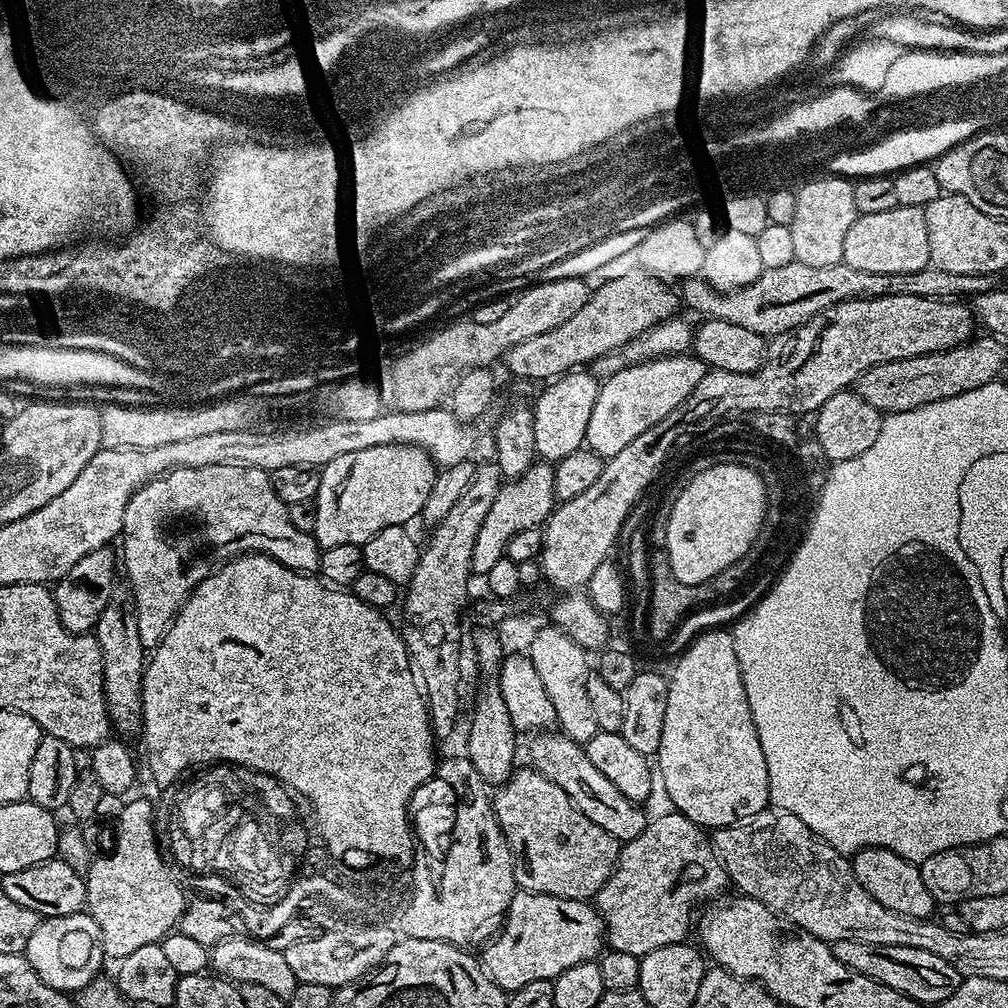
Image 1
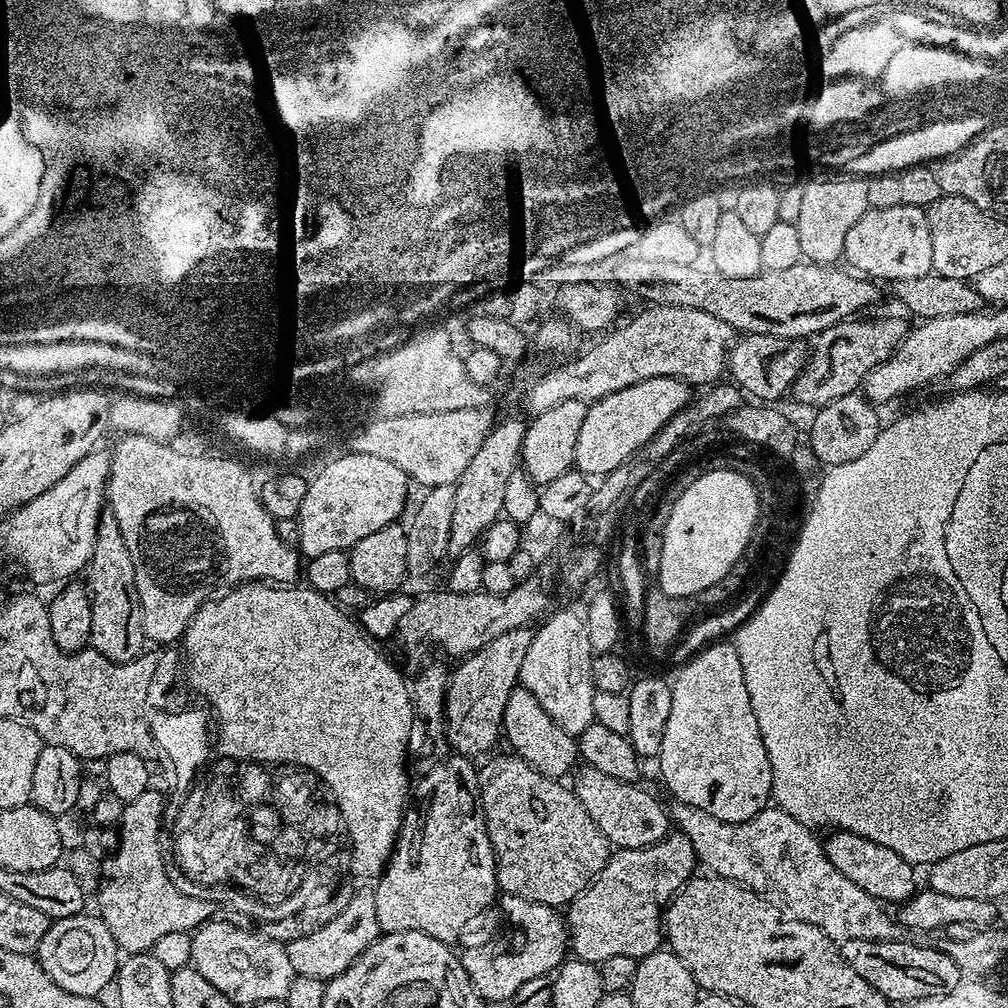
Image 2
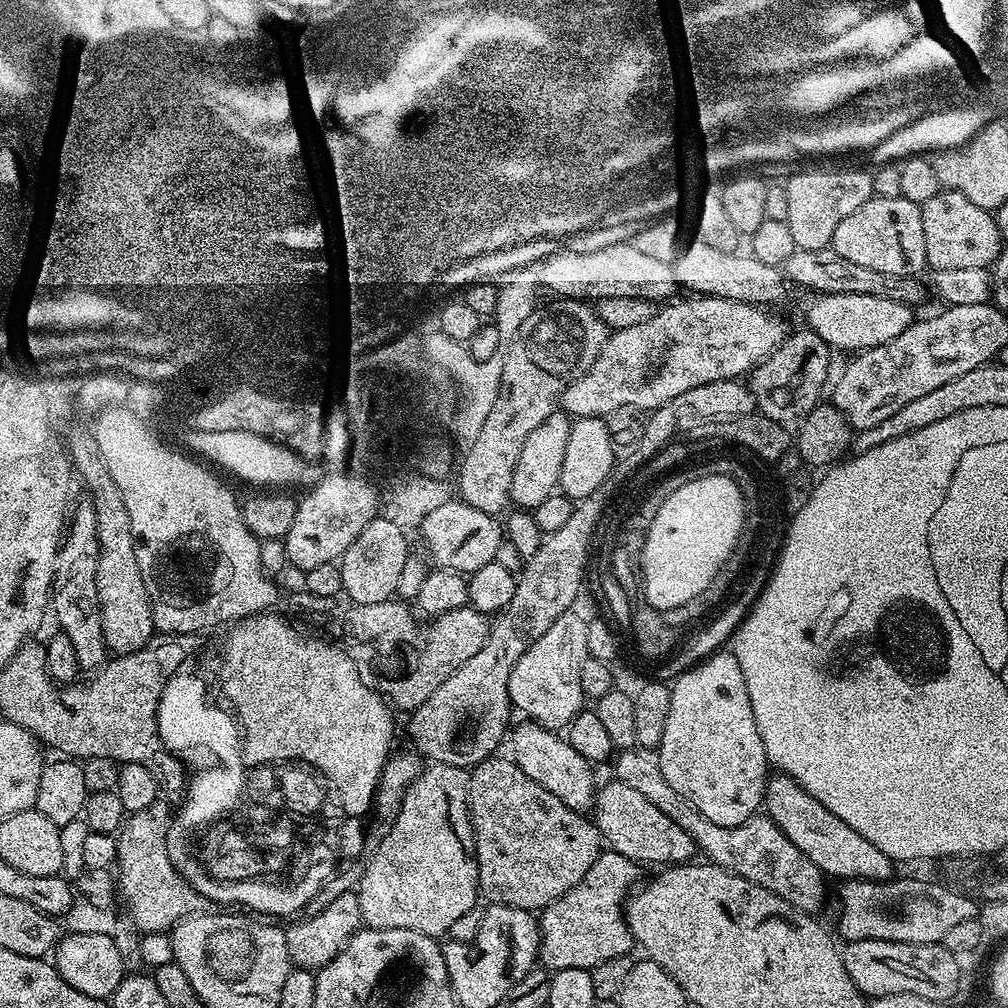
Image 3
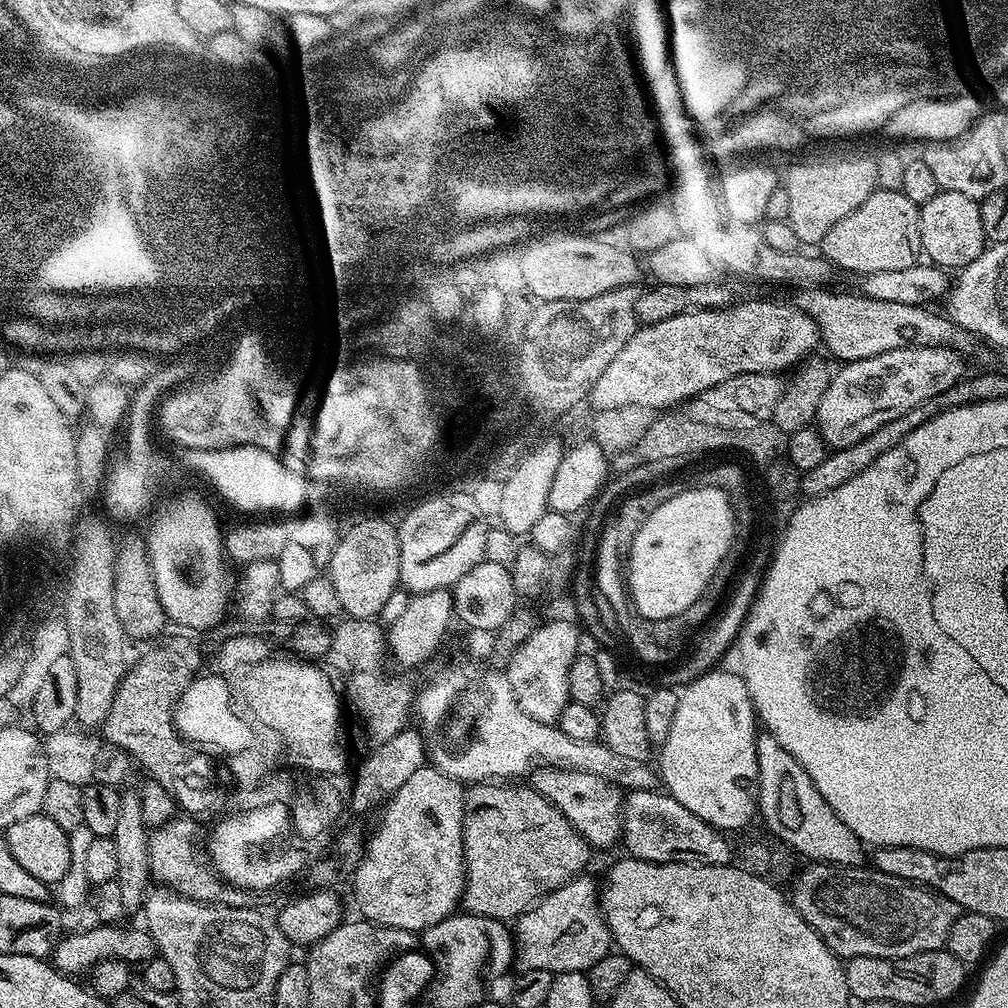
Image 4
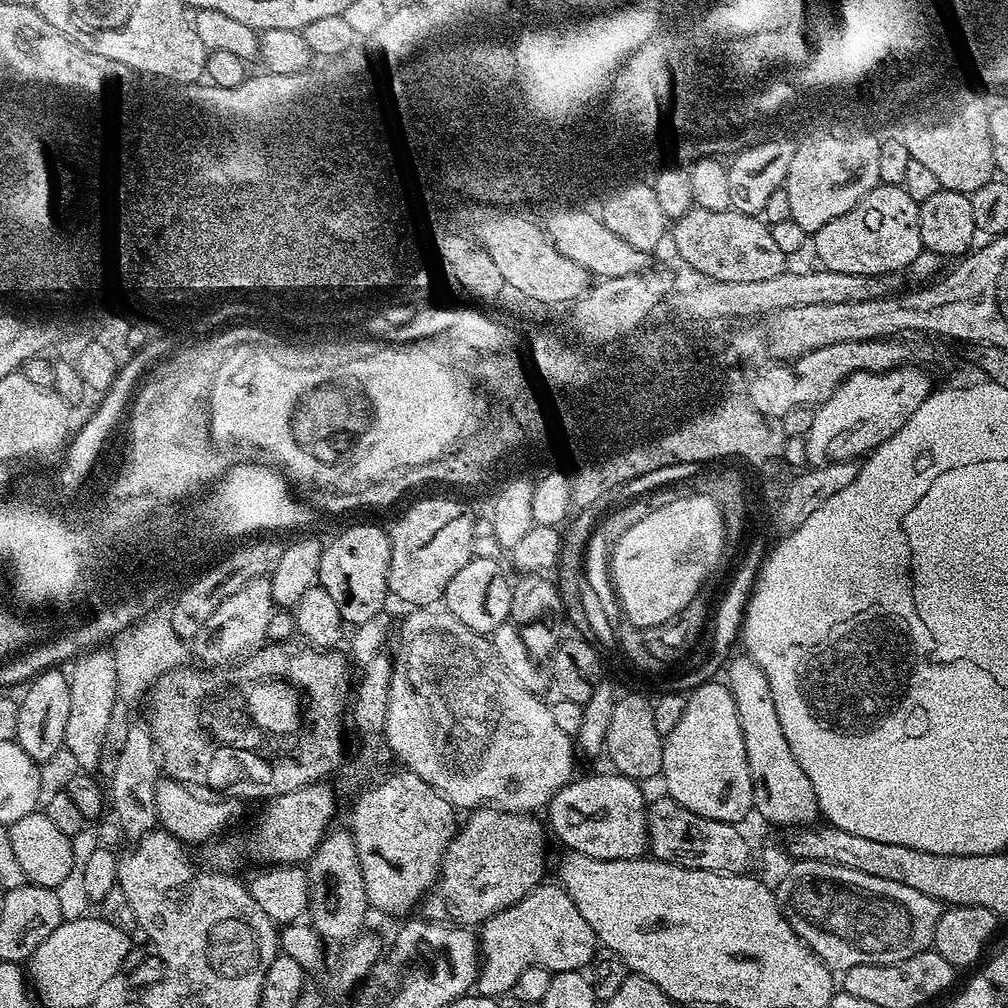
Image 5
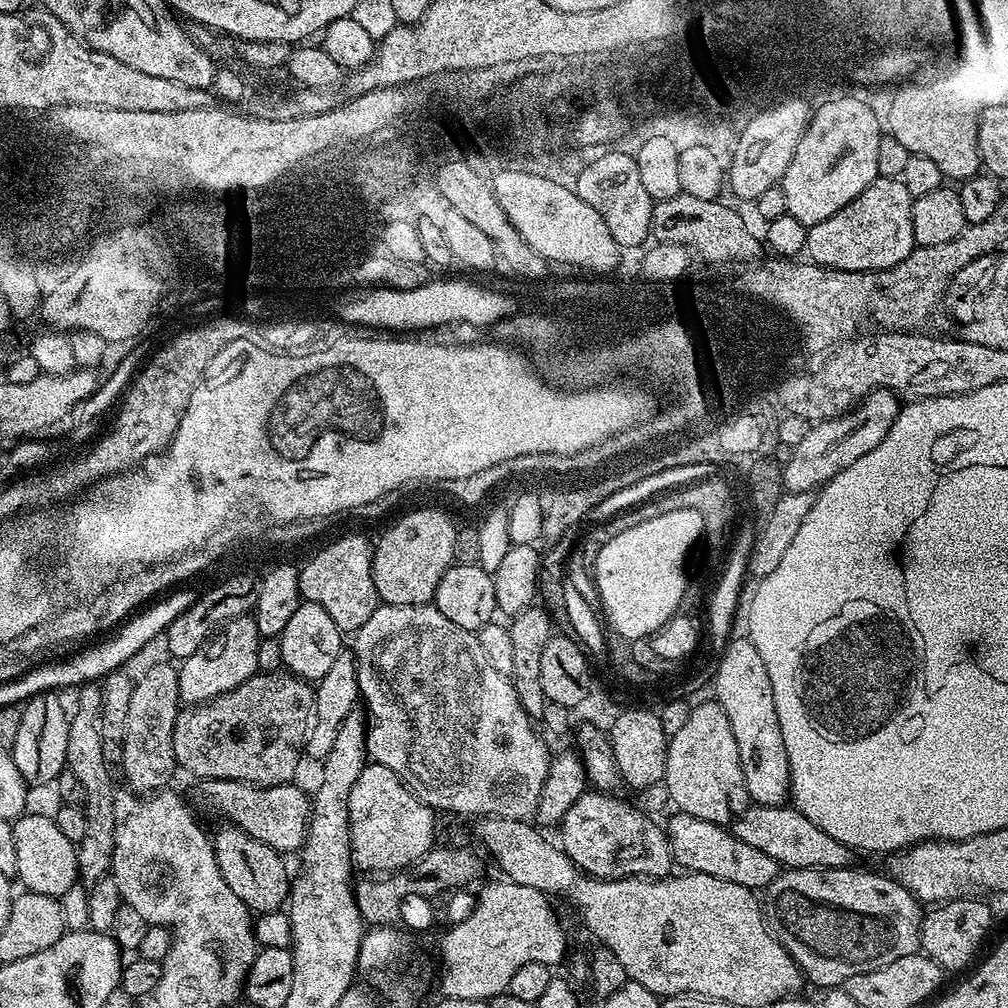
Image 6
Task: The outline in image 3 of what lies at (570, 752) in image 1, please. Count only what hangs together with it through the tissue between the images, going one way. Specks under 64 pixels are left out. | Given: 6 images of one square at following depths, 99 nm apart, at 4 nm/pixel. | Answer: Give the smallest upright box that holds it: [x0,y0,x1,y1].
[594,778,697,866]

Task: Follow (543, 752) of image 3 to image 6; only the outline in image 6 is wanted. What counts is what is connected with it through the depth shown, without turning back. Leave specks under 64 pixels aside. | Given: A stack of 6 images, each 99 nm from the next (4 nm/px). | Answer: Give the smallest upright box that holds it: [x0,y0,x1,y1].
[558,790,674,880]

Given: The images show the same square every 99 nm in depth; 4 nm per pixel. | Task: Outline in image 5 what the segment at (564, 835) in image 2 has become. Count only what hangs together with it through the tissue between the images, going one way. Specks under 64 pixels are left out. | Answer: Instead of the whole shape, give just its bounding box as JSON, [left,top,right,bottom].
[427,806,545,926]

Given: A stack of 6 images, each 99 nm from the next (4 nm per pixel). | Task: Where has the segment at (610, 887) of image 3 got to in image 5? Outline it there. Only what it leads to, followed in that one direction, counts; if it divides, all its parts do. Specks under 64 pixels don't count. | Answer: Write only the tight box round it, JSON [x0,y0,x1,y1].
[475,882,598,998]

